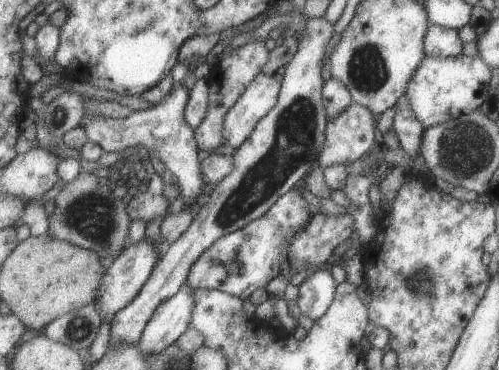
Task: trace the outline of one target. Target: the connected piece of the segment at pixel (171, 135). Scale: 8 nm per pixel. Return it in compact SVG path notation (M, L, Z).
M179 85L163 103L147 110L135 110L128 118L106 118L89 116L86 124L81 125L91 142L97 143L103 152L123 151L127 147L141 145L152 151L164 162L164 165L176 176L185 209L192 212L193 220L201 209L211 187L208 187L204 175L202 160L204 155L198 146L195 130L187 123L185 112L190 100L190 91Z

